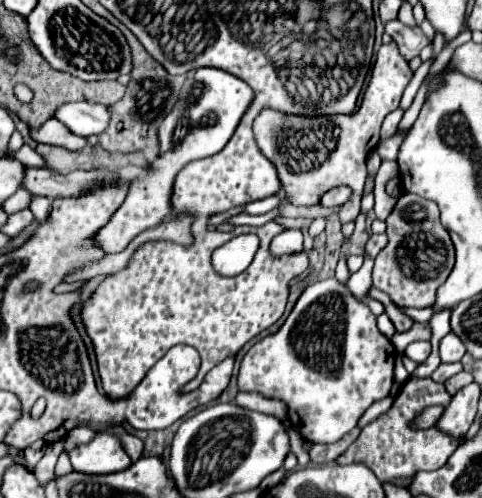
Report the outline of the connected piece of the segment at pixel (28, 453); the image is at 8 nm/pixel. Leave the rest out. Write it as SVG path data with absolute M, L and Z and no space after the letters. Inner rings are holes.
M35 442L29 448L25 448L25 458L27 458L27 470L29 472L35 472L35 466L43 458L43 452L45 452L45 442Z

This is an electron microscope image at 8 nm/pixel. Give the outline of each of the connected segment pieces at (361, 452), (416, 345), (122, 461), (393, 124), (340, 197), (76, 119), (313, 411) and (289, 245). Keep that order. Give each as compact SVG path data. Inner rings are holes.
M409 376L399 396L395 398L393 406L389 408L389 412L381 414L377 420L367 424L361 430L361 436L347 448L347 452L341 454L341 458L337 458L337 464L361 462L367 468L371 468L381 482L391 482L395 478L409 478L419 470L441 468L447 462L447 458L455 452L459 442L455 438L449 438L447 434L439 434L435 426L429 430L413 430L411 422L425 406L433 406L433 404L447 406L449 402L451 396L447 394L443 384L437 384L431 378Z
M427 340L411 342L411 344L405 348L405 354L407 354L407 358L415 360L417 364L421 364L421 362L431 354L431 344L429 344Z
M95 434L95 438L87 444L81 444L67 452L75 472L81 474L113 474L131 466L131 458L127 456L119 436L115 434Z
M397 108L385 117L381 126L380 140L389 138L396 133L403 114L404 111L401 108Z
M337 188L337 190L331 190L331 192L321 200L321 206L323 206L323 208L341 206L347 198L349 198L349 188Z
M69 102L55 110L53 118L77 136L99 134L109 124L109 108L93 102Z
M327 278L307 286L279 332L263 338L245 354L239 370L239 390L261 392L267 398L283 400L289 408L291 424L305 440L331 444L353 430L373 402L389 396L393 362L395 346L379 332L377 318L367 308L367 302L355 298L339 280Z
M289 229L275 236L271 241L271 254L297 254L303 250L303 234L299 229Z

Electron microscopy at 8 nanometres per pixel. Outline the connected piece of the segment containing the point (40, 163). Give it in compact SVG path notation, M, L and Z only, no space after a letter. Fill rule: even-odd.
M28 145L19 148L19 162L33 167L45 167L45 160Z

